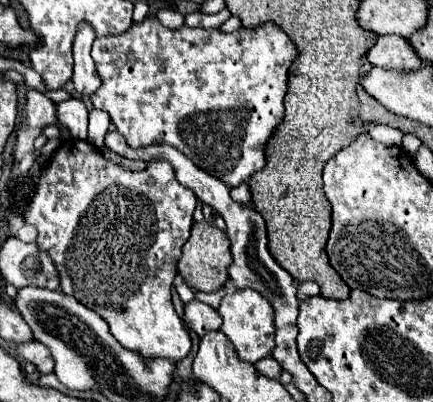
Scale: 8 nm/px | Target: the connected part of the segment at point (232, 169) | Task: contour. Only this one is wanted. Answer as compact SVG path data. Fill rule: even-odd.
M145 19L143 23L133 23L129 31L121 33L121 35L109 35L109 37L97 37L93 43L93 51L91 51L97 71L103 79L103 85L95 91L95 95L91 97L93 107L101 109L105 113L109 113L111 123L115 125L115 129L127 139L127 145L133 149L139 147L147 147L153 143L167 143L177 147L181 153L189 155L189 159L193 159L193 163L197 167L201 167L203 171L207 171L209 175L221 179L227 187L237 187L245 181L249 181L249 177L253 173L257 173L263 165L265 165L265 143L269 139L269 133L275 131L275 127L281 123L283 119L283 97L287 91L287 71L297 55L297 47L293 47L291 39L277 27L277 25L269 25L265 23L259 29L237 29L233 33L221 33L219 29L193 29L193 27L181 27L181 29L167 29L161 27L161 23L157 23L157 19Z

